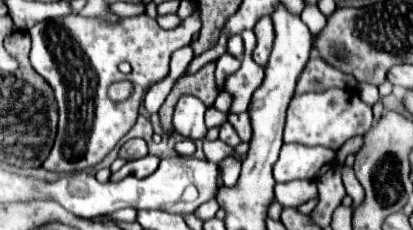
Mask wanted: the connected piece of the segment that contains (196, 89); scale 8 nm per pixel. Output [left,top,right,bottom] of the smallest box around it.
[161,62,217,130]

